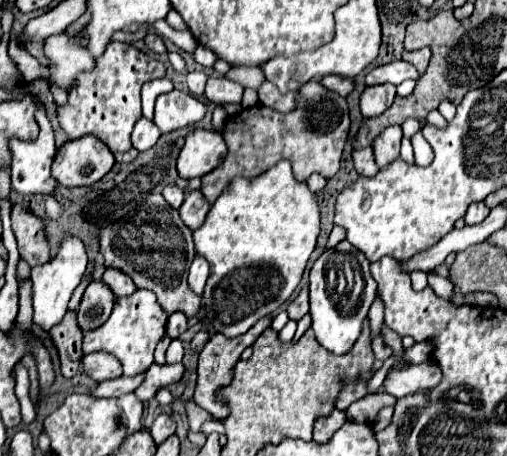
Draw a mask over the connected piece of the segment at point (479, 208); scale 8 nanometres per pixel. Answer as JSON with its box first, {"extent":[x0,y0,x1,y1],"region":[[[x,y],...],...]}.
{"extent":[465,202,489,224],"region":[[[475,202],[475,204],[471,204],[469,210],[467,210],[465,224],[479,224],[487,214],[489,214],[489,208],[485,206],[485,202]]]}

